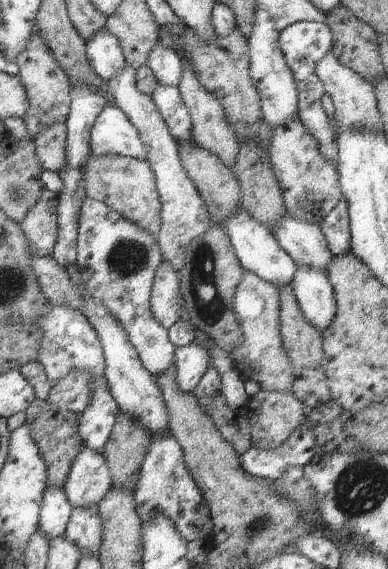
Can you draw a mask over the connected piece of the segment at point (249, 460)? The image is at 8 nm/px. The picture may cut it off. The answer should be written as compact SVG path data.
M306 412L304 422L301 423L291 436L277 449L248 448L243 454L238 455L241 466L254 477L263 477L276 481L289 467L304 467L316 455L316 436L306 424Z

